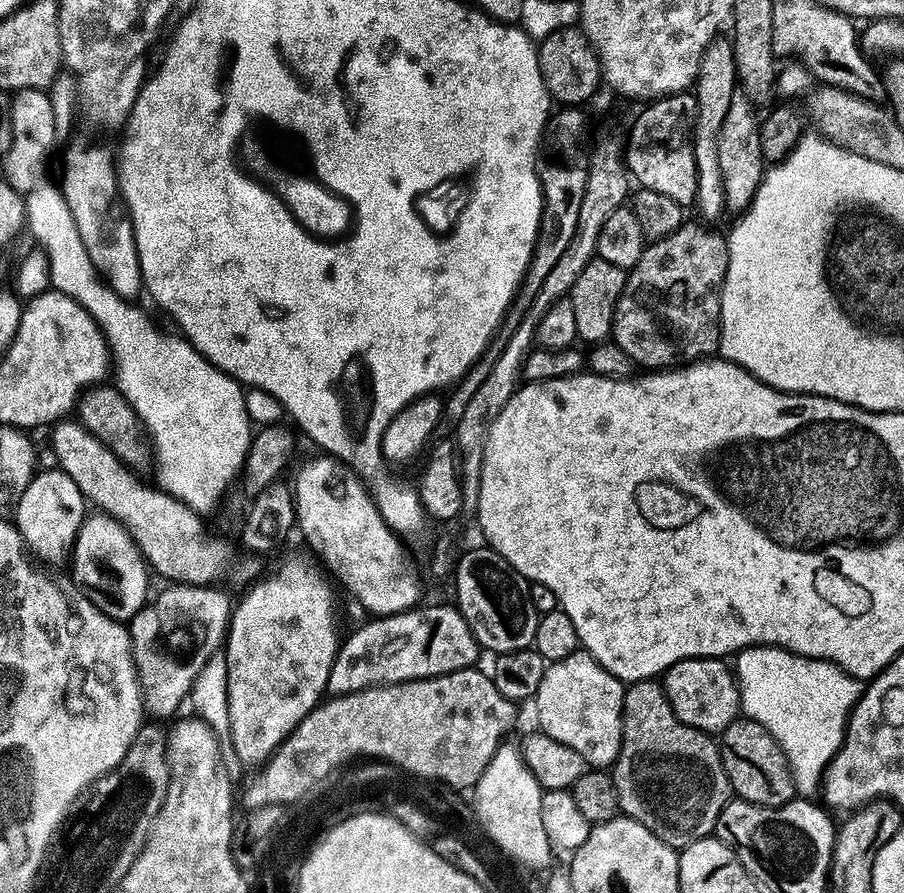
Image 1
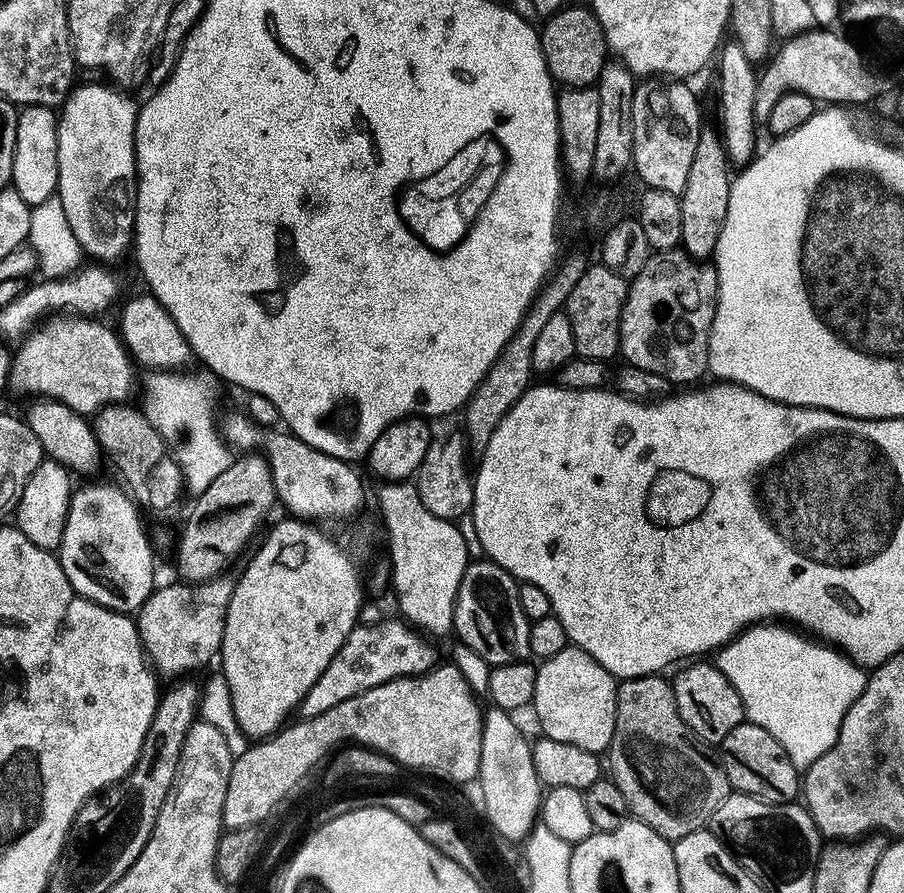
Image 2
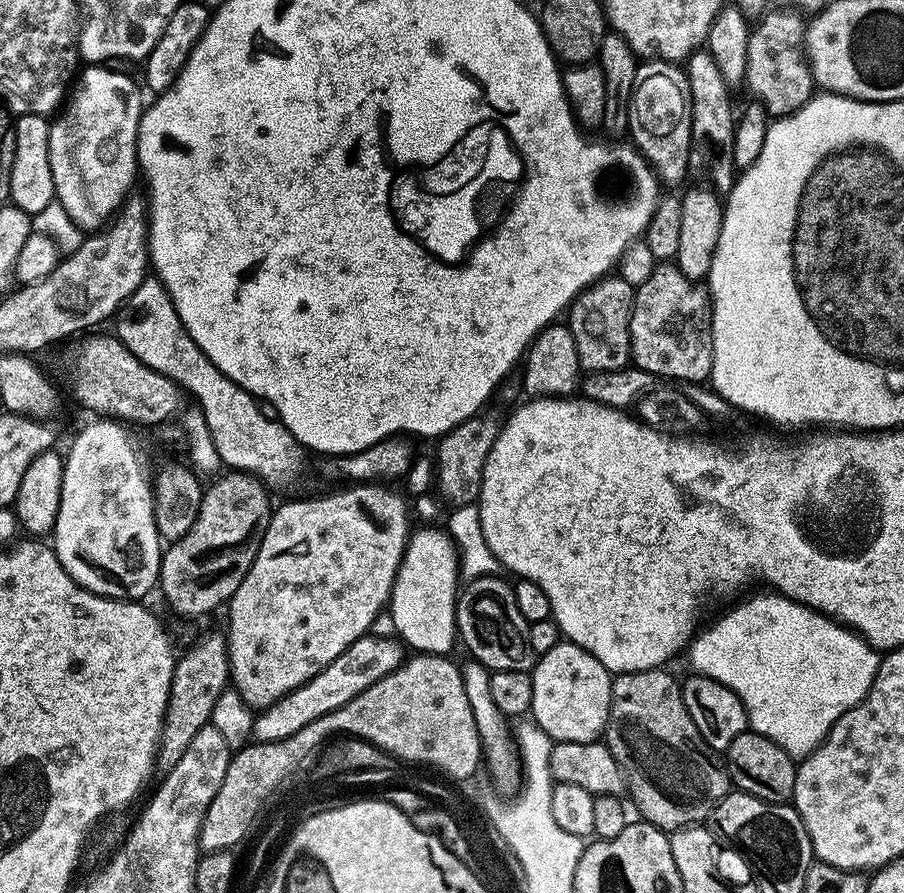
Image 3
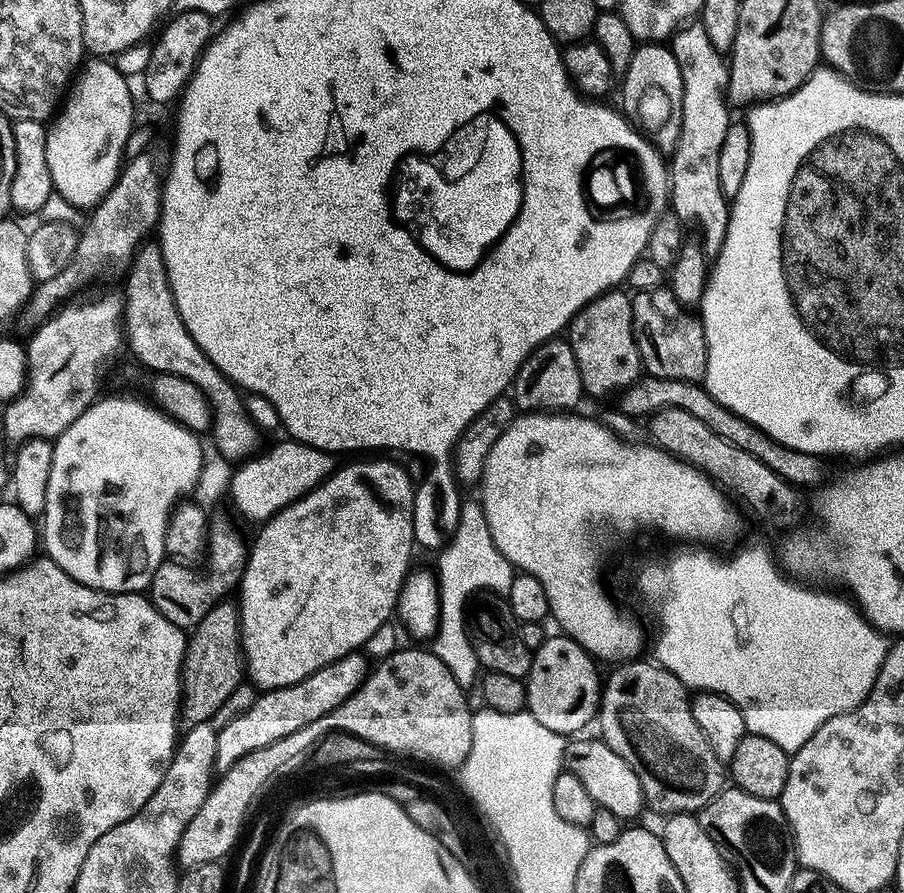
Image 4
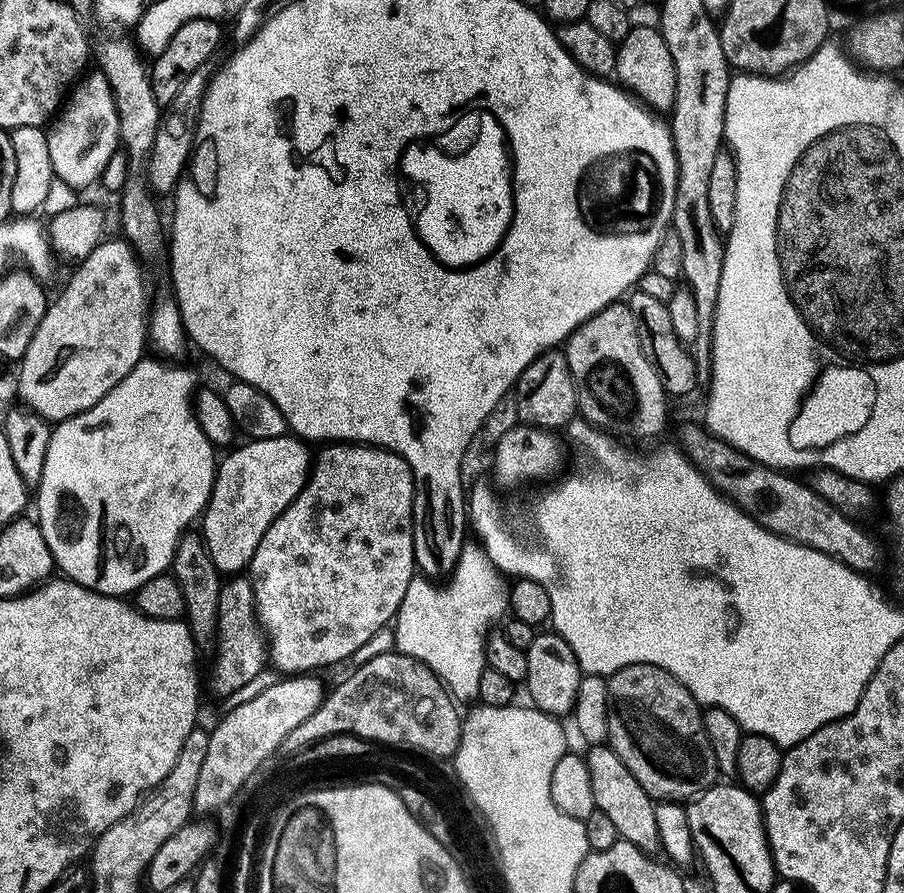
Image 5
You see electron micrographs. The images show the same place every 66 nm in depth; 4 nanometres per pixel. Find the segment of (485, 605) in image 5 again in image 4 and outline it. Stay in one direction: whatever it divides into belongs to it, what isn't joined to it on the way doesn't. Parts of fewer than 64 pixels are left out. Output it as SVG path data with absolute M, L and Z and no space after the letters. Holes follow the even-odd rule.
M465 501L461 505L458 526L445 550L438 571L440 628L433 639L432 651L454 674L456 681L468 690L474 682L477 683L480 676L478 670L482 666L471 641L466 610L468 602L474 594L486 590L491 595L506 598L512 590L516 569L498 550L486 522L484 507L479 501Z

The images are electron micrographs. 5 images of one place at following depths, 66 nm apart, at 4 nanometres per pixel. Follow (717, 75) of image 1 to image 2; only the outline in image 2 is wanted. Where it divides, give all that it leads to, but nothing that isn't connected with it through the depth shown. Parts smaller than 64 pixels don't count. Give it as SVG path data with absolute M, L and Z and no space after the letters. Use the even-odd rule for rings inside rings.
M701 139L698 154L694 158L694 170L690 172L690 182L686 184L682 202L682 248L693 260L709 261L715 257L716 247L722 238L726 218L730 214L730 194L734 183L733 173L728 173L730 161L723 143L719 139Z

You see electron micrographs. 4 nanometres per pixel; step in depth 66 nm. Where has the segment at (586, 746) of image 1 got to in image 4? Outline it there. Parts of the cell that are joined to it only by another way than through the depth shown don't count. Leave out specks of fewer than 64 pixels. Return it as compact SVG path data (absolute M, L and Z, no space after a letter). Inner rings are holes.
M557 634L549 635L544 645L533 655L532 672L526 678L527 711L534 718L542 722L547 729L565 738L576 738L588 723L597 719L602 699L602 676L596 673L597 661L585 650L582 645L570 636Z

